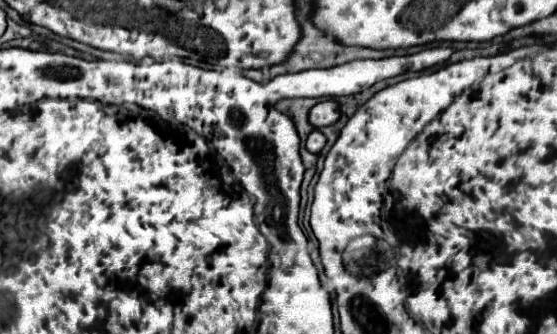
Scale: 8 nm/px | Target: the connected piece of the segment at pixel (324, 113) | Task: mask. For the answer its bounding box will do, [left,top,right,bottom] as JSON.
[309,100,341,128]

